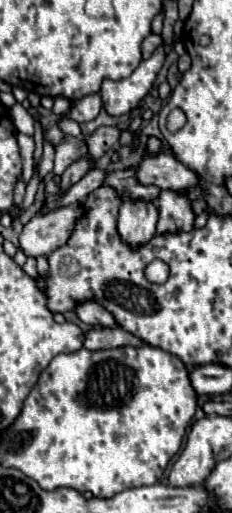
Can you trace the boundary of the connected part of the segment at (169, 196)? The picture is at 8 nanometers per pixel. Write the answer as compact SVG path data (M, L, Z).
M160 191L158 199L160 219L158 219L158 233L176 233L176 231L190 231L194 227L194 211L192 201L186 191Z

